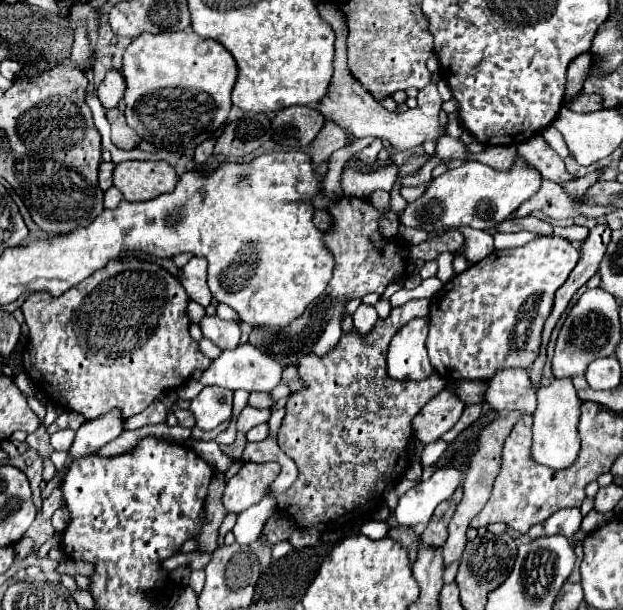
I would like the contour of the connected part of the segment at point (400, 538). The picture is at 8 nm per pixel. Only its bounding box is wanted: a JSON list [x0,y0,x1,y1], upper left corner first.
[390,527,420,563]

